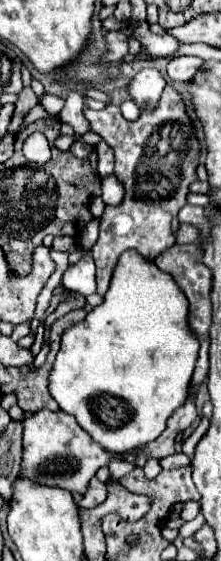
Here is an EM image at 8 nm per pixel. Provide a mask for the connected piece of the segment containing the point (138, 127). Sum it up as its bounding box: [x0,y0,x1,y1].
[83,86,199,296]

